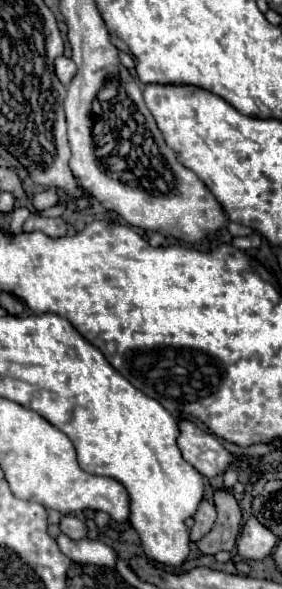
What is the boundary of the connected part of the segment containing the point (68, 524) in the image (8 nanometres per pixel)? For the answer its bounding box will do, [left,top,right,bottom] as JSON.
[61,515,87,539]

